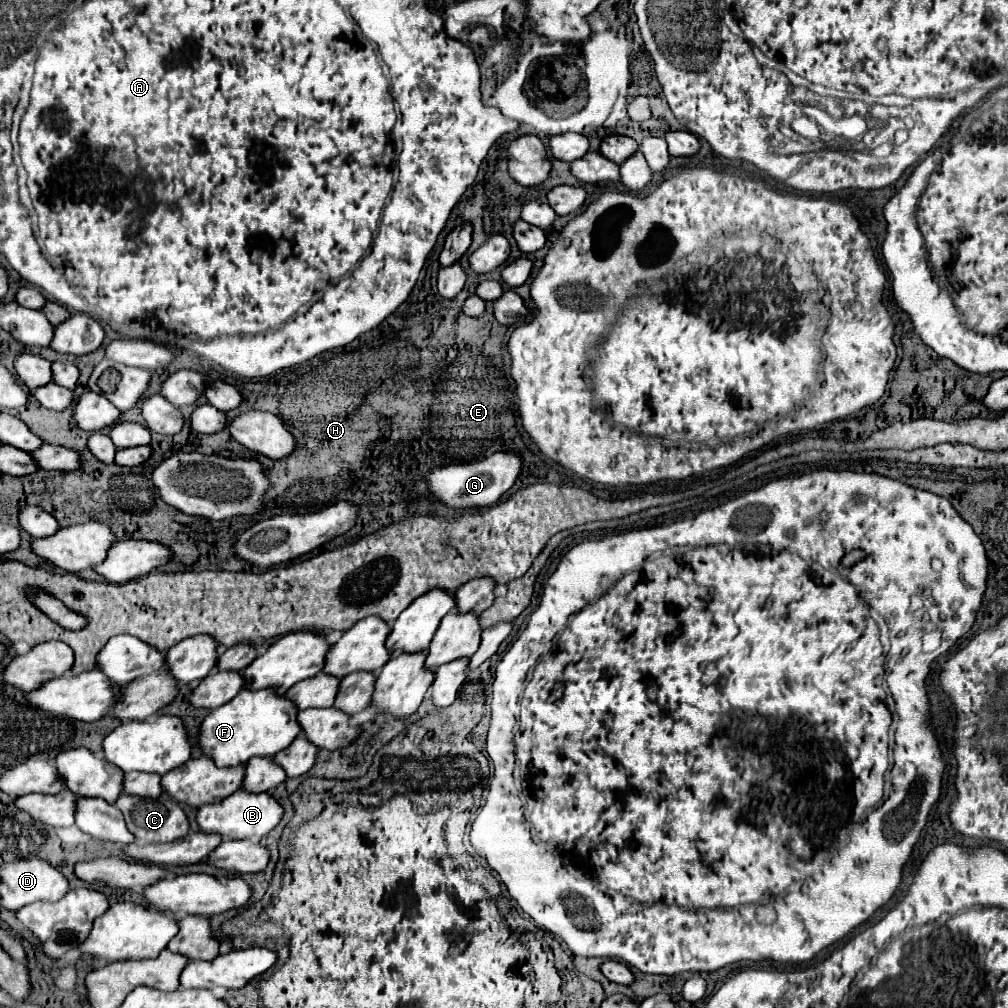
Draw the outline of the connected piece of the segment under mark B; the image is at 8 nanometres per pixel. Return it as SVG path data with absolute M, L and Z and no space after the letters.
M238 790L232 796L228 796L228 800L222 800L220 804L198 808L196 822L200 832L206 832L206 834L220 834L222 838L228 838L228 840L260 840L280 822L282 814L284 814L282 806L270 794L266 792L246 794Z

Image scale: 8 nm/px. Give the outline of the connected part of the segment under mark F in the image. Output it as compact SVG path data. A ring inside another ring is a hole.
M242 690L234 700L212 710L202 720L196 734L196 746L202 750L202 756L214 760L218 768L240 766L254 756L274 756L288 748L300 734L300 728L296 728L296 712L298 708L292 708L284 696L276 696L268 690Z

